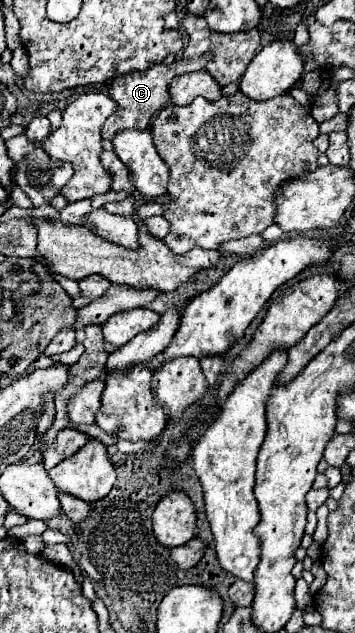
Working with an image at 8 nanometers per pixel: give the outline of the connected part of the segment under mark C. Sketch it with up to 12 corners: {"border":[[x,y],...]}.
{"border":[[208,56],[154,64],[118,76],[108,94],[116,112],[102,138],[146,130],[168,104],[168,82],[202,70]]}

